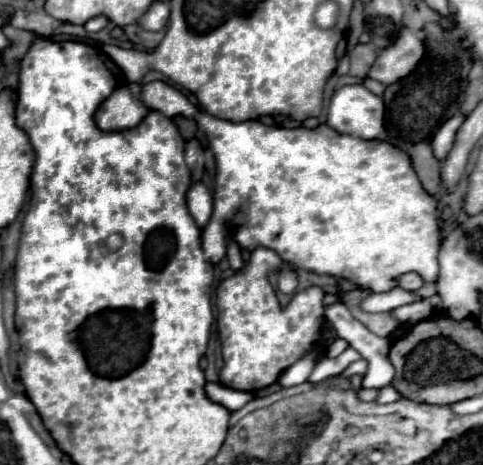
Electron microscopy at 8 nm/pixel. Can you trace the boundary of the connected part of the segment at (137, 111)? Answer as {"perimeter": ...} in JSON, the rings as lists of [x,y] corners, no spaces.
{"perimeter":[[[126,84],[114,90],[114,94],[100,104],[96,112],[96,126],[102,132],[120,132],[138,126],[146,114],[148,110],[140,102],[140,86]]]}

